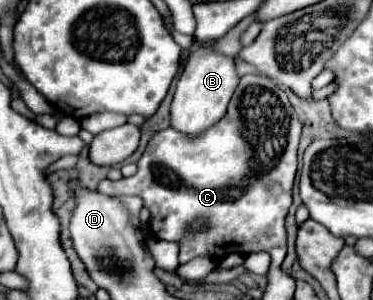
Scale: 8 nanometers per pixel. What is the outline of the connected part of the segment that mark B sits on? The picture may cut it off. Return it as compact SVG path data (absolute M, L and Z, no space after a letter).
M208 47L194 53L186 63L176 85L176 93L170 107L172 129L188 137L198 137L198 133L204 133L206 129L210 129L210 125L216 125L226 115L236 85L238 85L238 75L232 57L212 53Z

